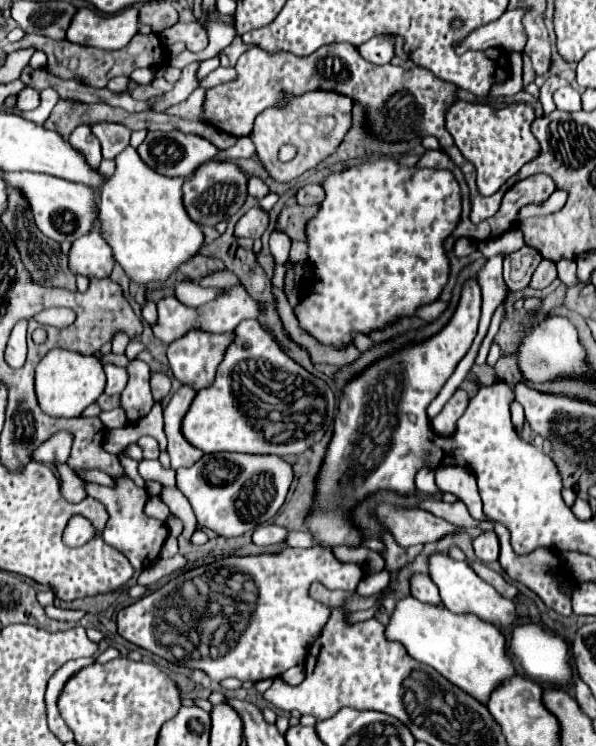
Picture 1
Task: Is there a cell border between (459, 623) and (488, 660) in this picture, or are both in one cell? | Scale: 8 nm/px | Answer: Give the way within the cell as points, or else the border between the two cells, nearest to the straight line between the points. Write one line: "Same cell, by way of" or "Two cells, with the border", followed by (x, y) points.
Same cell, by way of (474, 640)

